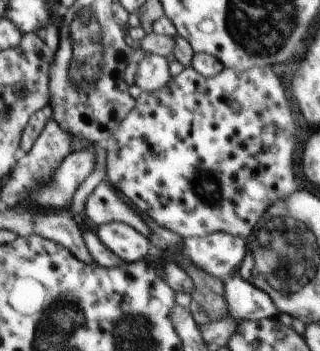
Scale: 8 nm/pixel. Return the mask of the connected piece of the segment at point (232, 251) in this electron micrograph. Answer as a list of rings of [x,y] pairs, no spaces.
[[[217,232],[198,238],[183,238],[180,249],[182,255],[191,260],[197,267],[226,282],[230,278],[231,272],[243,261],[247,243],[243,238],[232,236],[228,232]]]

